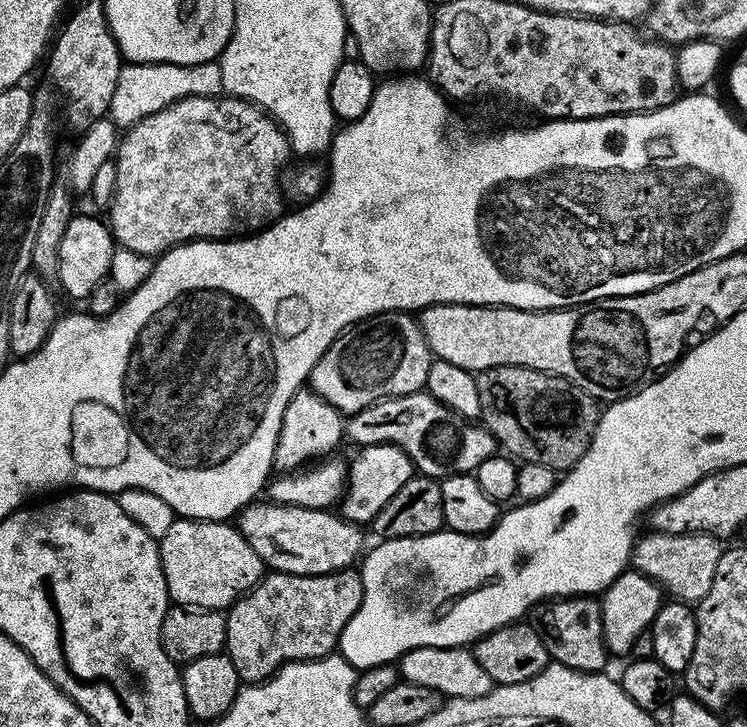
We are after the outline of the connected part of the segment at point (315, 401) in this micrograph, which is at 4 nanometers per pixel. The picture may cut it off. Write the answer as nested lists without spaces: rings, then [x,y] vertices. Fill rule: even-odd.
[[[301,390],[286,402],[286,414],[282,414],[282,426],[278,430],[278,442],[274,446],[273,469],[287,474],[303,469],[321,458],[328,458],[345,439],[345,417],[330,402],[326,402],[316,392]]]

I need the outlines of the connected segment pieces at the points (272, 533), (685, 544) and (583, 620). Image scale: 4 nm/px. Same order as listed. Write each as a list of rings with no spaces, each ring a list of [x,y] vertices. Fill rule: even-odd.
[[[258,500],[240,510],[236,527],[265,567],[290,576],[335,575],[349,569],[365,547],[363,529],[327,509]]]
[[[695,532],[689,536],[661,536],[659,534],[641,535],[637,539],[633,550],[631,563],[651,580],[656,581],[665,593],[673,592],[673,597],[680,598],[687,590],[688,584],[696,584],[697,593],[702,594],[710,590],[710,582],[714,582],[714,570],[718,567],[718,558],[722,551],[722,544],[717,537],[706,536],[702,532]]]
[[[570,596],[541,602],[534,609],[534,627],[540,633],[549,657],[568,670],[603,673],[610,661],[604,641],[600,600],[591,596]]]

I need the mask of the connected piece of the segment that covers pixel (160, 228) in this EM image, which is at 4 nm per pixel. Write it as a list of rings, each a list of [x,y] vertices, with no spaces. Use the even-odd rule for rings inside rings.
[[[221,94],[219,96],[190,96],[166,105],[164,109],[142,118],[123,133],[115,153],[117,166],[117,186],[112,203],[107,209],[107,223],[112,229],[112,238],[119,247],[134,250],[134,254],[159,258],[177,244],[186,244],[190,240],[235,240],[249,234],[255,234],[280,219],[284,208],[284,196],[280,193],[280,171],[288,164],[288,156],[293,155],[292,145],[283,128],[268,115],[264,109],[248,100],[239,100],[237,96]]]

